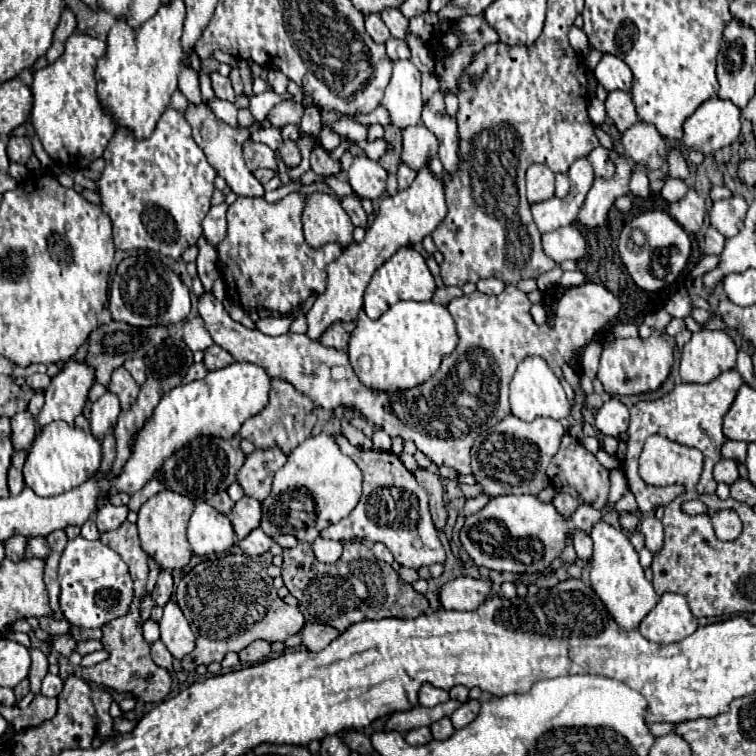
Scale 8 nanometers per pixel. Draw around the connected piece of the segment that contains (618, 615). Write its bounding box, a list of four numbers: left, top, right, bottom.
[590,521,660,631]

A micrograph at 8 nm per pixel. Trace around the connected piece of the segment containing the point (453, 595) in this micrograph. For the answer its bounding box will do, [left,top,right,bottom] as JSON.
[440,577,492,611]

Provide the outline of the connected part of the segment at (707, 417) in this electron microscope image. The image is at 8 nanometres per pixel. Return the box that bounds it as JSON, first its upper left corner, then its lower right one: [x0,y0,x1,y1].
[624,369,742,515]

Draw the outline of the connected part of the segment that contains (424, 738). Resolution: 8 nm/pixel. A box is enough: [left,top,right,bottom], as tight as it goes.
[406,727,432,745]

